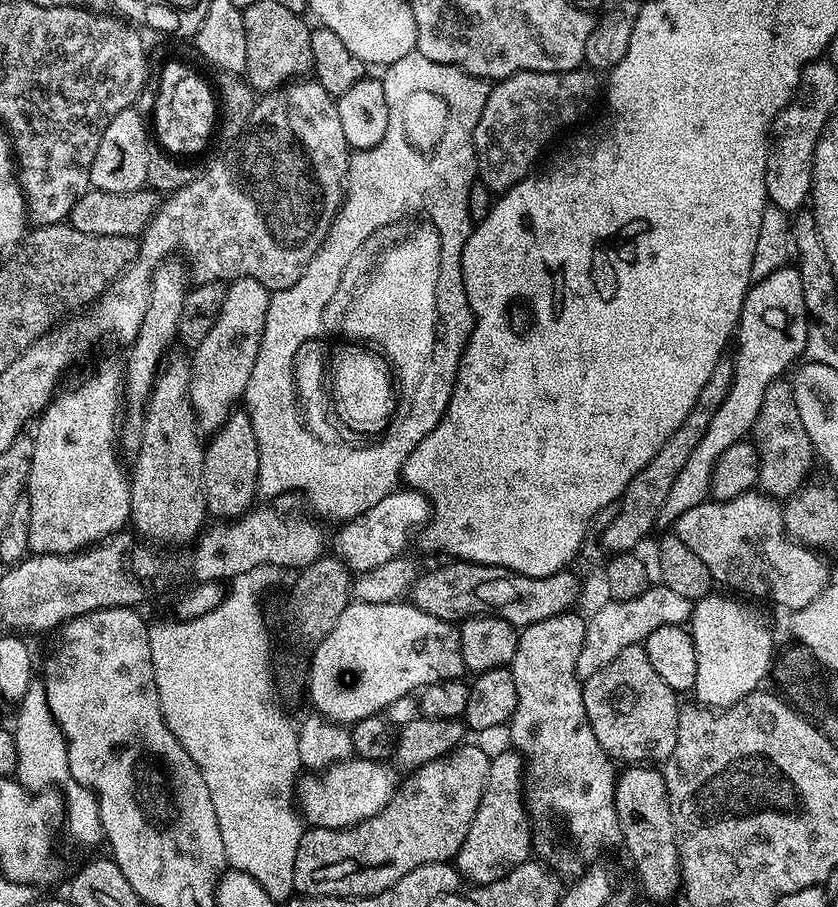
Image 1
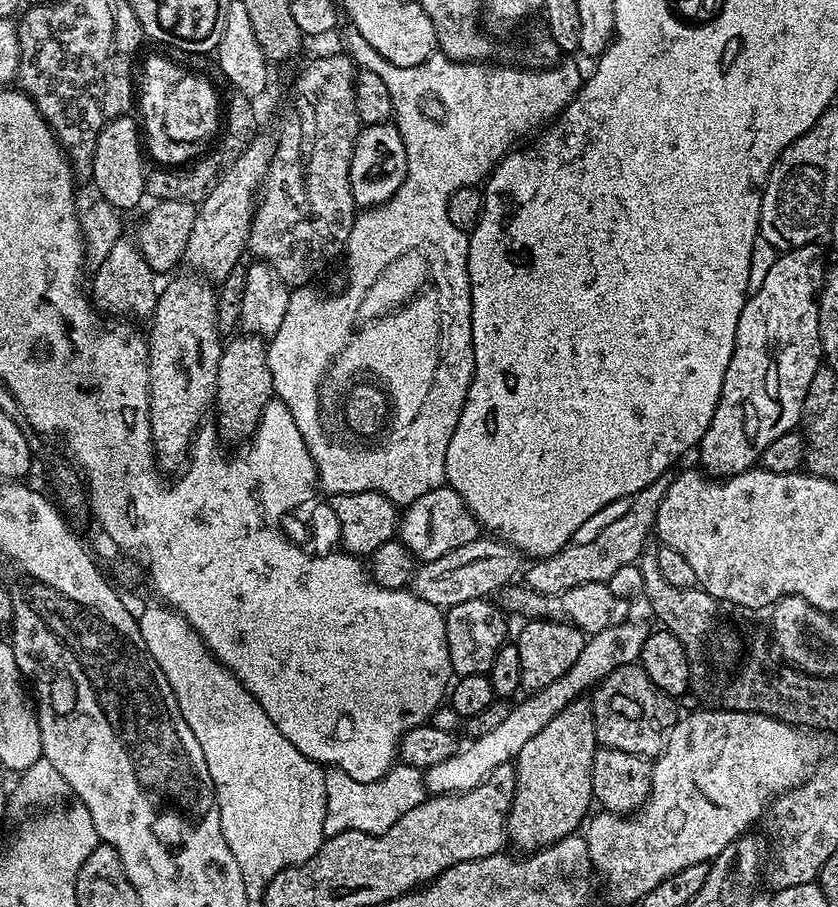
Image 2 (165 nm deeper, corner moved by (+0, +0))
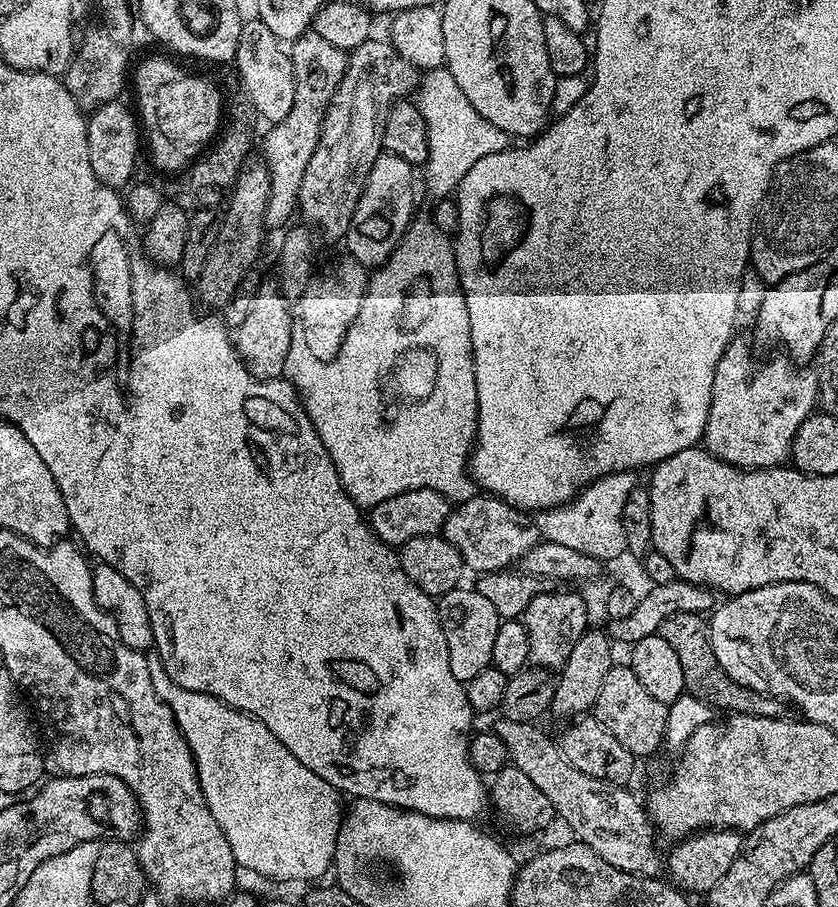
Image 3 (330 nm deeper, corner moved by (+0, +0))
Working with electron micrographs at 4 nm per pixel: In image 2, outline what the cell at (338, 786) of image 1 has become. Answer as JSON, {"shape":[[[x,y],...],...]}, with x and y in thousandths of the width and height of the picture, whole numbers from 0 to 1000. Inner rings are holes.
{"shape":[[[757,684],[745,685],[730,692],[708,698],[697,709],[690,727],[675,739],[675,743],[643,763],[628,767],[628,772],[613,776],[598,799],[581,809],[567,813],[555,826],[548,826],[532,840],[523,841],[510,848],[507,865],[514,877],[543,877],[545,873],[558,873],[581,859],[584,852],[594,845],[612,839],[623,825],[642,806],[647,805],[658,792],[661,792],[680,776],[696,768],[742,733],[758,731],[765,721],[773,695]]]}

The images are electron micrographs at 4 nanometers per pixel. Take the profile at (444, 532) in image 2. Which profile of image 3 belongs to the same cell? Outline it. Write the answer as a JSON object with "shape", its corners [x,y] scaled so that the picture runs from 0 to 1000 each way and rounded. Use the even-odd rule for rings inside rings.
{"shape":[[[569,545],[548,552],[536,563],[527,590],[549,609],[555,627],[567,633],[605,627],[646,596],[646,589],[631,566],[586,545]]]}

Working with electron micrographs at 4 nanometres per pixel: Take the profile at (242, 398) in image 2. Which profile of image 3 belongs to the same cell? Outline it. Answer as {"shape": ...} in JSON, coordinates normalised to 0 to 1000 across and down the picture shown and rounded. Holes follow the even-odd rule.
{"shape":[[[311,316],[298,333],[296,348],[289,359],[280,363],[279,378],[286,398],[298,408],[298,412],[309,419],[332,419],[339,415],[341,390],[346,390],[346,377],[351,365],[351,344],[345,332],[334,325],[333,316]]]}

